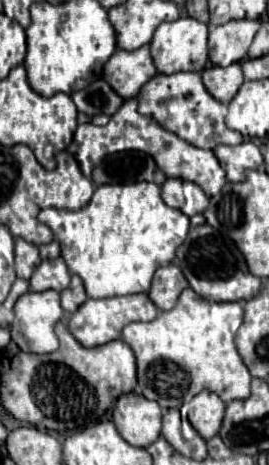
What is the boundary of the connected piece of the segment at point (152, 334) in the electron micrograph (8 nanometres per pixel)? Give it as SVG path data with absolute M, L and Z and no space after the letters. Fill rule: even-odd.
M185 289L171 311L163 311L149 323L129 323L123 329L123 341L133 349L137 359L137 377L139 383L135 387L137 393L145 395L147 399L159 401L163 407L179 407L181 403L193 399L203 389L217 393L225 403L233 399L249 397L251 373L241 361L237 347L235 347L235 333L243 321L243 307L241 303L213 303L203 299L201 295L193 293L193 289Z

